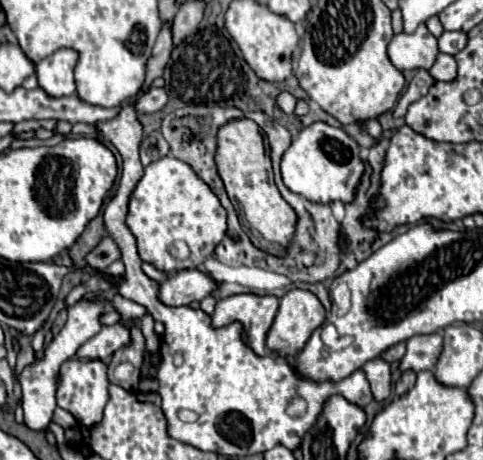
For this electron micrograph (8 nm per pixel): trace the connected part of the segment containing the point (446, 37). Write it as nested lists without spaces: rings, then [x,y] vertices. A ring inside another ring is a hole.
[[[444,31],[444,35],[438,39],[438,49],[442,53],[448,53],[448,55],[456,55],[458,51],[462,51],[466,47],[466,33],[462,31]]]

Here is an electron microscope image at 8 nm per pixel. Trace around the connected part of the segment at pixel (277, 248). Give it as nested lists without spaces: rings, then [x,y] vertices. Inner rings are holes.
[[[232,119],[218,129],[216,139],[216,167],[218,175],[224,181],[228,197],[238,211],[242,229],[250,237],[250,241],[272,255],[284,255],[288,239],[294,235],[296,215],[292,207],[282,199],[280,191],[272,181],[272,165],[268,159],[268,145],[264,143],[264,135],[256,123],[250,119]],[[246,177],[252,179],[252,187],[246,185]]]

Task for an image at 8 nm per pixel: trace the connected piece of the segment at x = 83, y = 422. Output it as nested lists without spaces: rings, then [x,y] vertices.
[[[68,359],[60,367],[60,387],[56,399],[58,399],[58,407],[74,415],[78,427],[86,427],[86,429],[96,427],[102,421],[102,411],[110,399],[106,363],[102,363],[100,359],[90,359],[90,361]]]

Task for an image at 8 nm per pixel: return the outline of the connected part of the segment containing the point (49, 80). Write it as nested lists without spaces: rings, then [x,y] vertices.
[[[60,49],[50,57],[42,59],[36,65],[38,85],[52,97],[72,95],[74,85],[74,67],[78,63],[78,53],[74,49]]]

